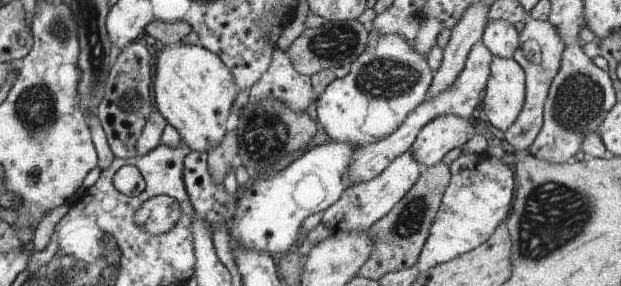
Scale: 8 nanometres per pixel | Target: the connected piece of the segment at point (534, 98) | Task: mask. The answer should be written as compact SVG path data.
M529 17L525 27L519 33L519 46L512 56L523 68L526 76L526 95L520 115L504 132L504 144L512 151L528 149L532 144L542 124L544 123L544 104L548 98L548 90L553 77L559 72L565 43L557 34L557 29L547 20L540 21Z

